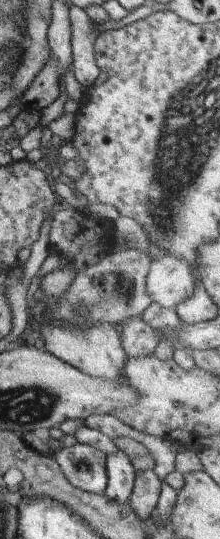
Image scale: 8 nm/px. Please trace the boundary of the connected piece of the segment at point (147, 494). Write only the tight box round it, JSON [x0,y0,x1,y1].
[127,469,161,522]

